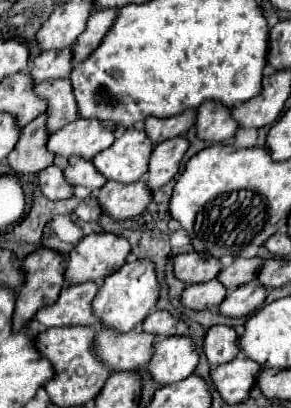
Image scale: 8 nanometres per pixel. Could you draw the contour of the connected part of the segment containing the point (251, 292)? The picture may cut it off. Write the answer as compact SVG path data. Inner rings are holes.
M254 279L228 293L228 297L220 305L220 311L226 317L248 317L264 305L266 297L268 297L268 289Z

